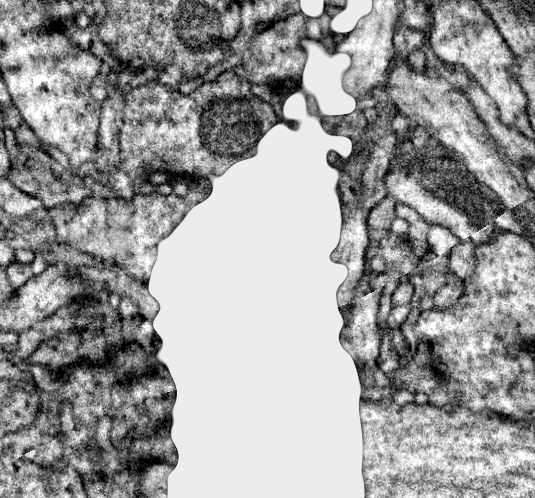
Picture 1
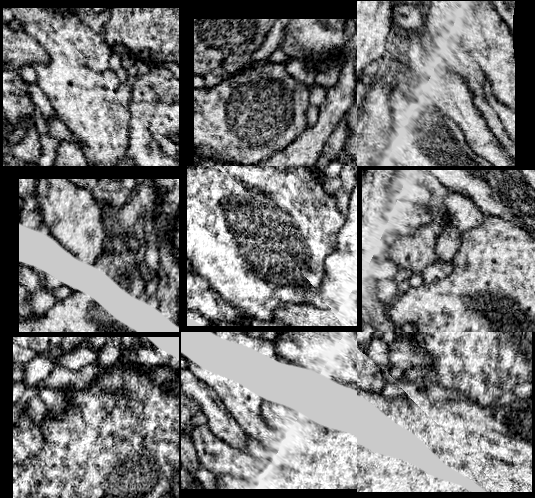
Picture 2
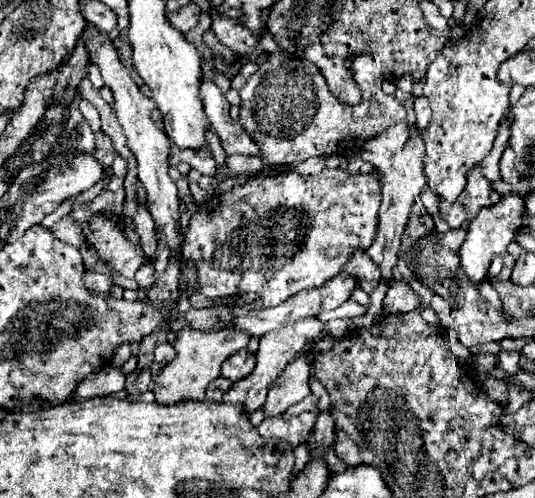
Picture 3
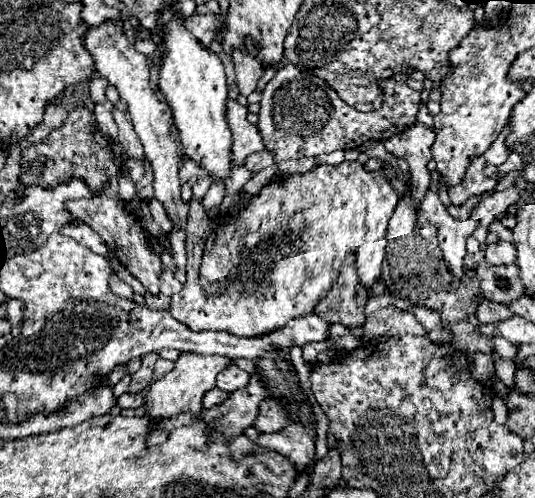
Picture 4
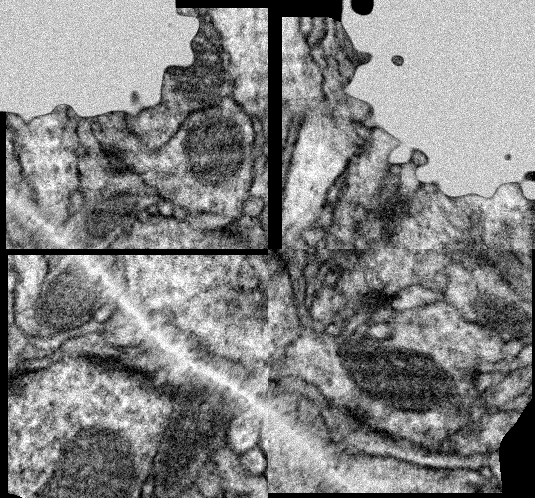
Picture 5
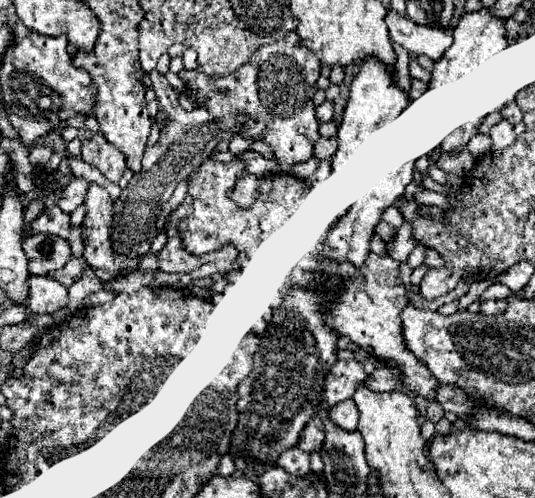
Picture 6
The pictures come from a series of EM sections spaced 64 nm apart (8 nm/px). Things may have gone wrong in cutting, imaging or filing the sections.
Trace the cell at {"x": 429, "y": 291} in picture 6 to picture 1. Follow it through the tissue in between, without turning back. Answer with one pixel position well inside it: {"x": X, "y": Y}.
{"x": 404, "y": 296}

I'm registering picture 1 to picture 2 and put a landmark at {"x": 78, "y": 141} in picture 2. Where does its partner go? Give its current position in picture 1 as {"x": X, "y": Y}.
{"x": 46, "y": 154}

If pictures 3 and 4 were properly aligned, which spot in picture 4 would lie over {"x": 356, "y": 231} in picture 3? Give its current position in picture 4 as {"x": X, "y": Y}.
{"x": 373, "y": 230}

